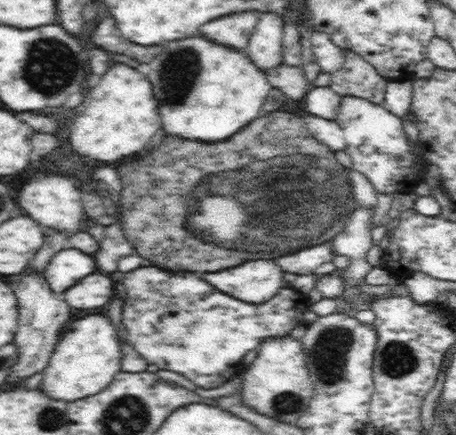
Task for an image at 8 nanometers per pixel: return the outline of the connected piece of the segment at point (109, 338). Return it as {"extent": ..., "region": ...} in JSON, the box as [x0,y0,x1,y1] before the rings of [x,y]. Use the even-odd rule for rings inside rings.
{"extent":[39,314,123,403],"region":[[[89,314],[85,318],[73,320],[63,332],[43,370],[43,380],[39,382],[43,392],[54,400],[68,403],[99,394],[121,370],[123,333],[119,330],[107,314]]]}

